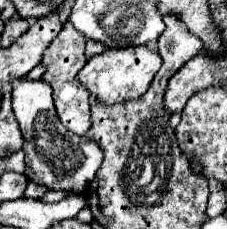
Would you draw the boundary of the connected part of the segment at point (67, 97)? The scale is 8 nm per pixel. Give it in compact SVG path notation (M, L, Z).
M65 23L61 33L53 39L53 43L45 49L43 61L41 65L45 67L43 73L43 81L47 81L53 89L53 101L55 101L55 109L57 115L61 119L61 123L71 129L75 135L85 135L91 127L91 111L89 111L89 91L77 81L77 73L83 69L85 65L85 37L81 37L81 33L77 33L73 29L73 25Z

